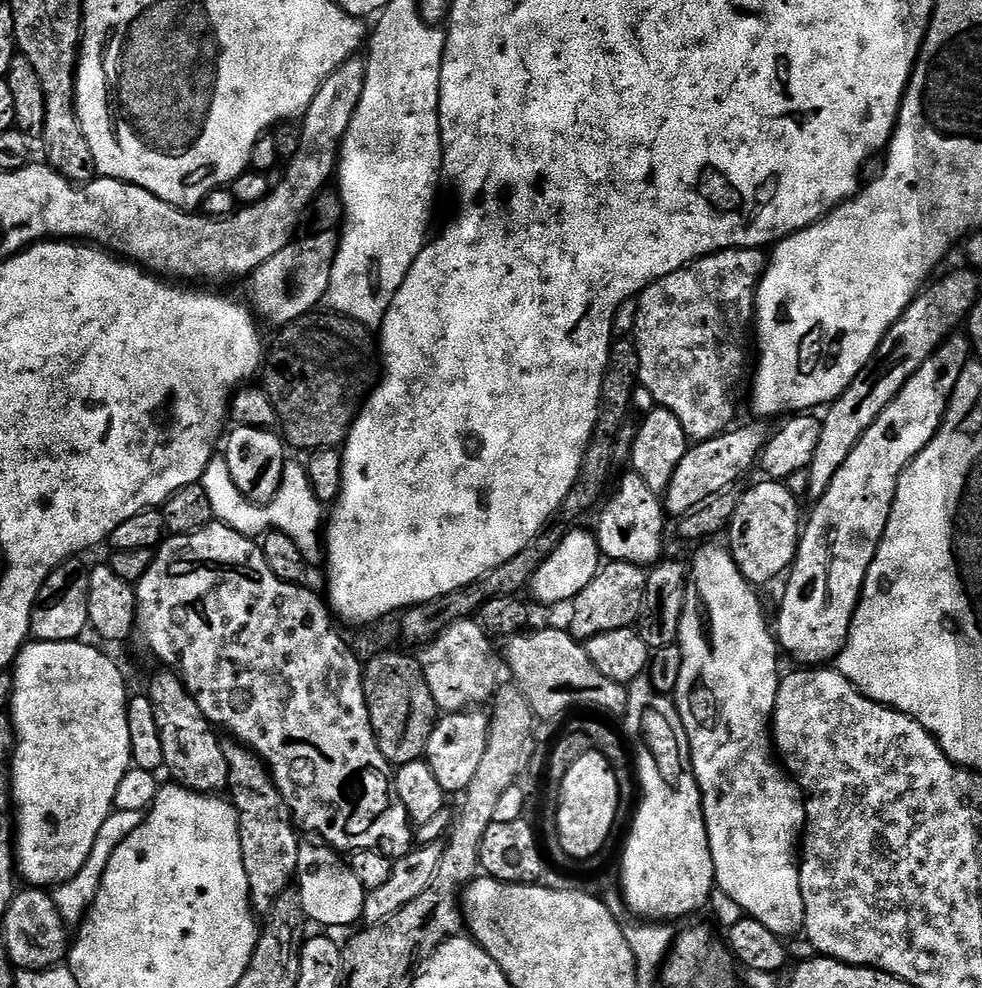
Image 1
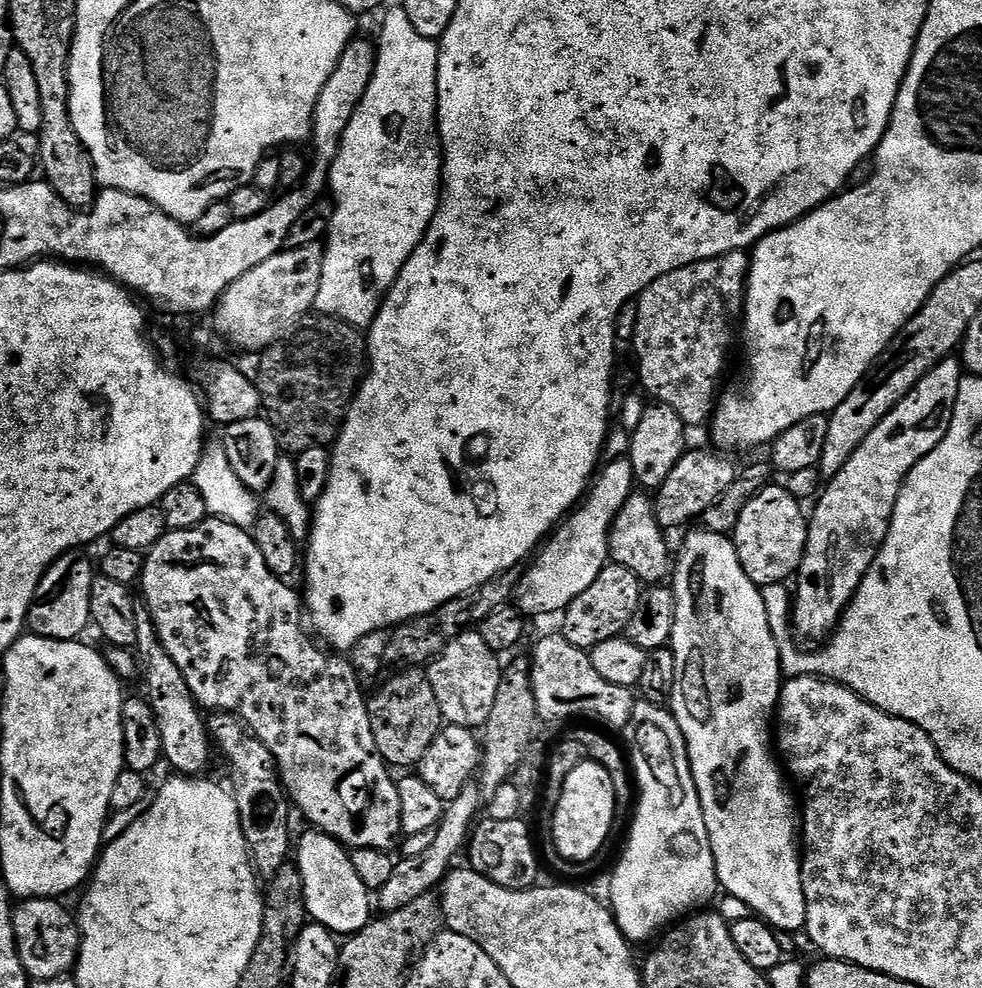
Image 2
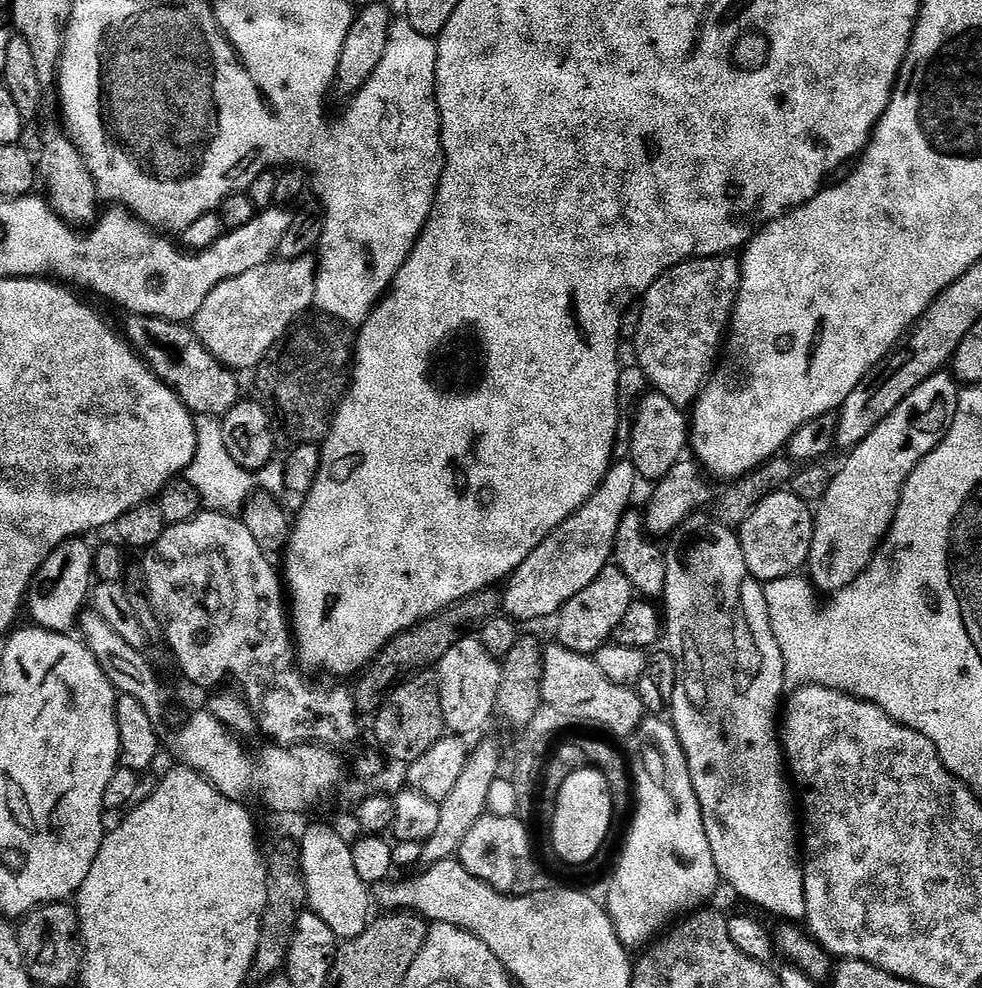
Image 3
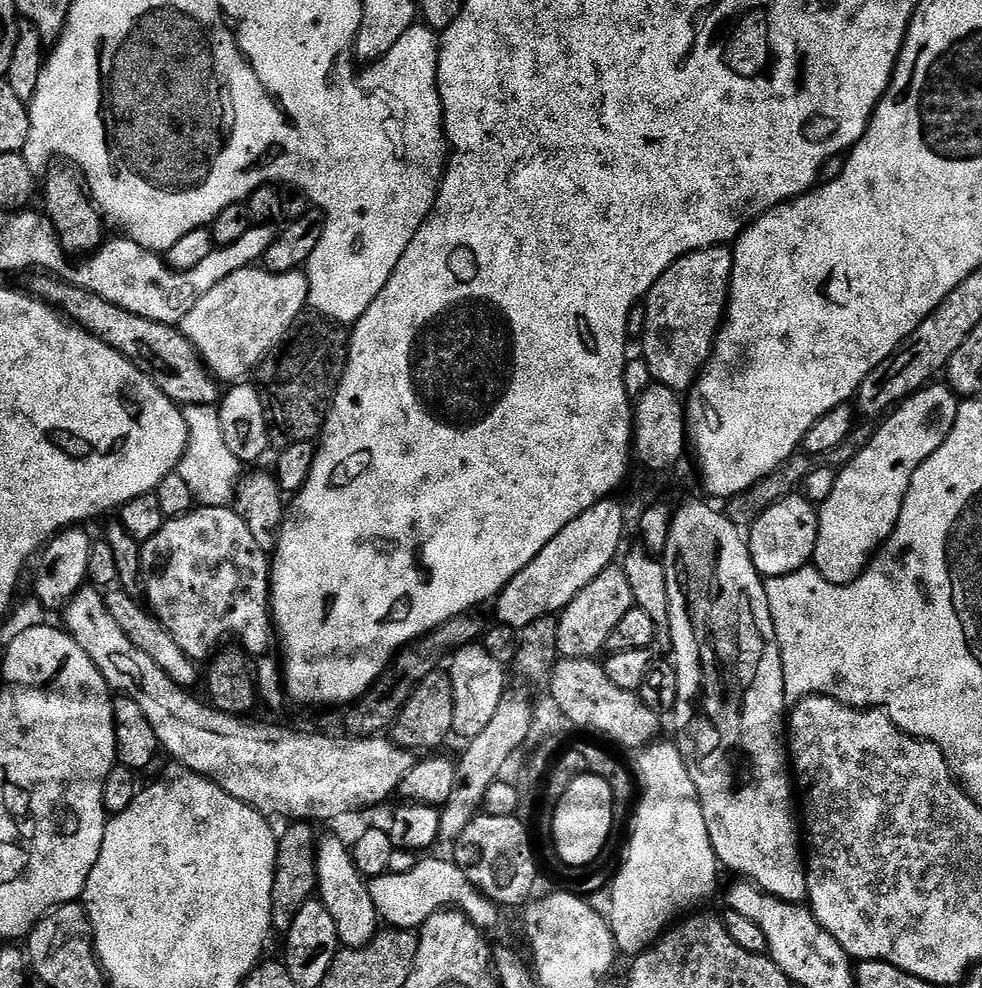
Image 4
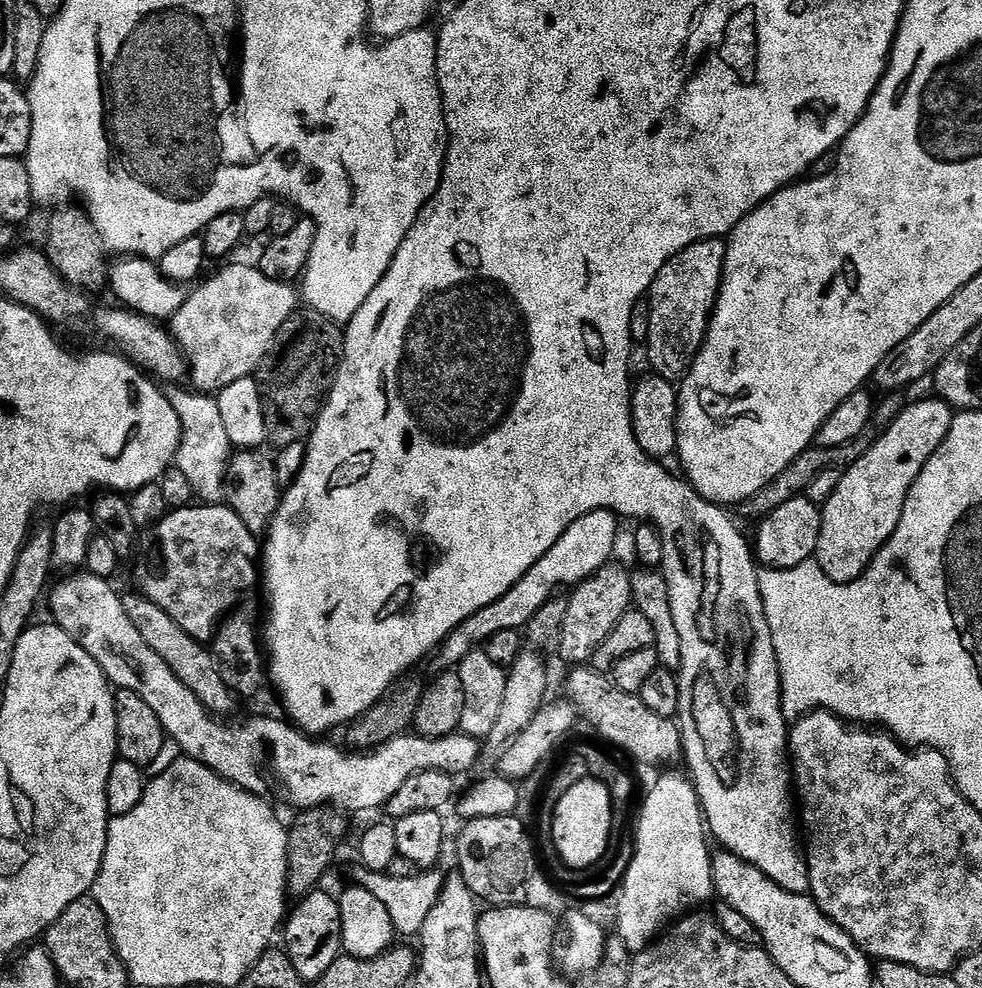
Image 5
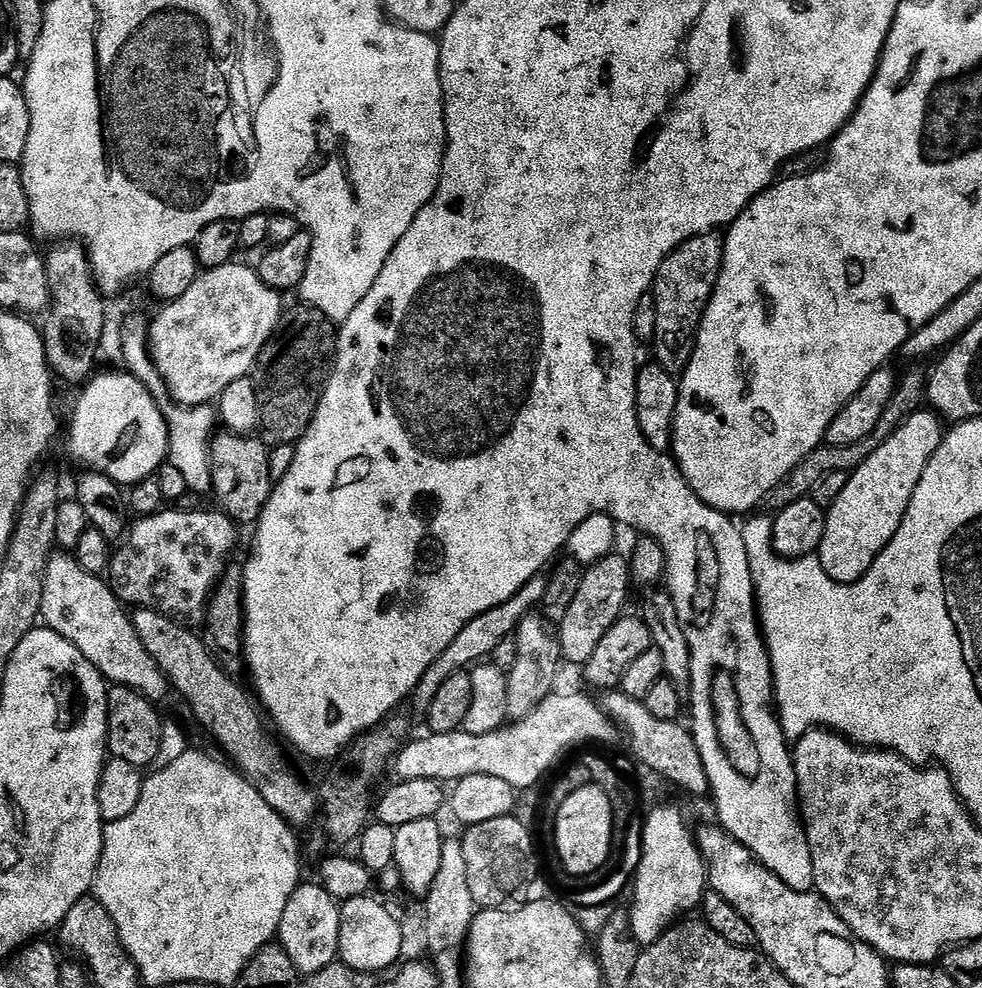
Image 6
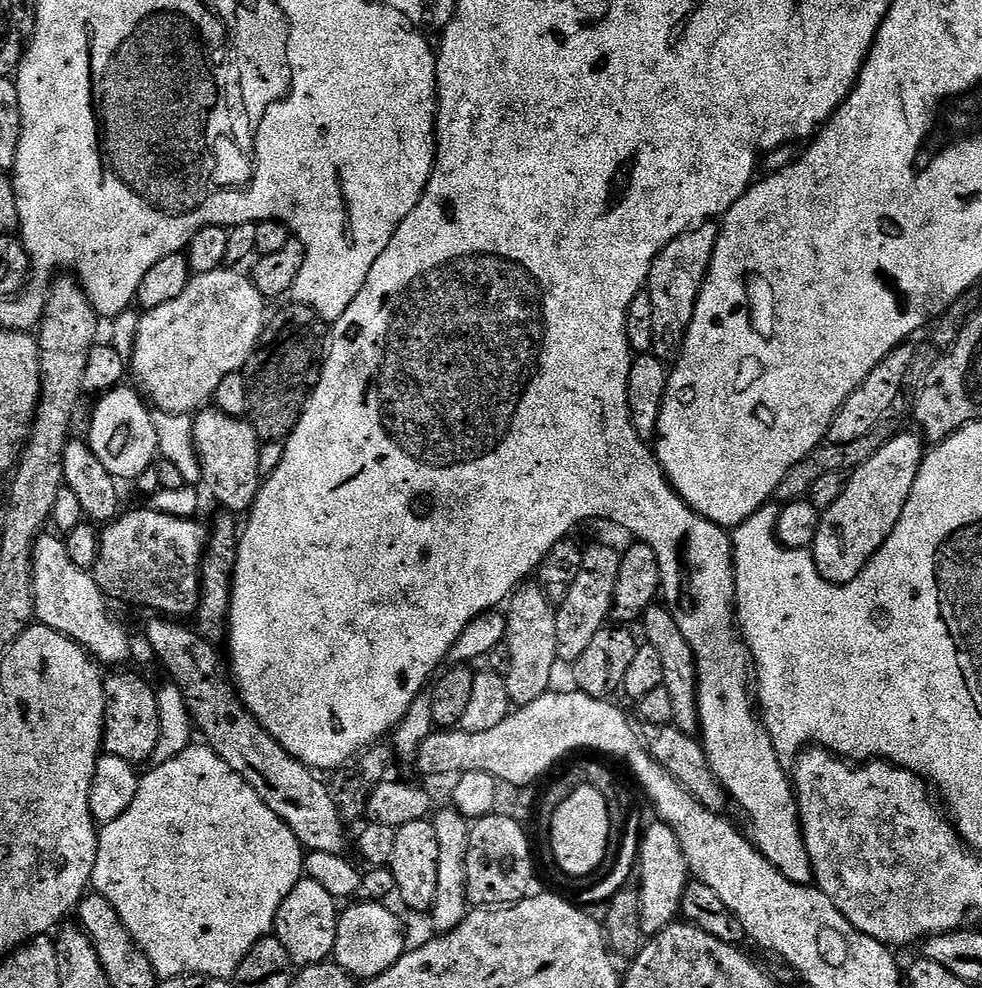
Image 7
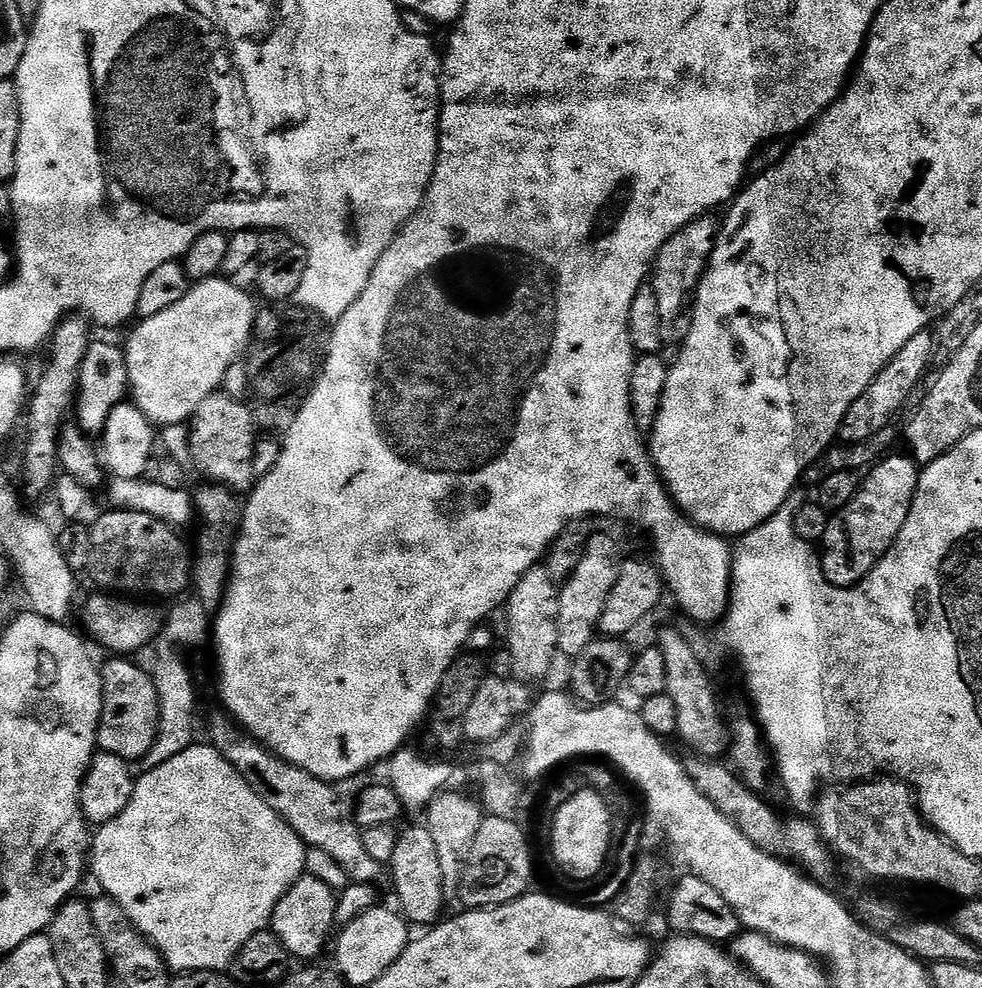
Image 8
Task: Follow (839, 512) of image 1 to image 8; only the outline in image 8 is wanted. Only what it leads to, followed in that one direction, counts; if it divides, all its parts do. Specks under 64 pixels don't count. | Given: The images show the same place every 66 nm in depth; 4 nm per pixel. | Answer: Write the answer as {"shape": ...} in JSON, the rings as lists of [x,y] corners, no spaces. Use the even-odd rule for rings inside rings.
{"shape":[[[889,454],[879,462],[871,465],[870,471],[867,473],[869,476],[865,475],[863,477],[858,494],[844,507],[842,513],[844,521],[841,524],[836,521],[839,520],[836,518],[829,519],[828,521],[828,529],[822,539],[822,546],[824,546],[825,552],[822,552],[820,556],[820,565],[824,567],[824,577],[835,588],[851,588],[858,581],[864,579],[864,575],[888,553],[890,546],[896,543],[898,534],[910,514],[910,506],[912,505],[912,499],[920,481],[921,469],[918,467],[916,461],[912,459],[911,455],[896,455]]]}

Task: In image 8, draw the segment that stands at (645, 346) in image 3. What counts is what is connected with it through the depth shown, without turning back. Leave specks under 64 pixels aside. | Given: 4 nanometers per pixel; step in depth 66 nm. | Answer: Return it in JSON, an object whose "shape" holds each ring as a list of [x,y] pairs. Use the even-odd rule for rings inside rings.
{"shape":[[[712,214],[700,216],[697,220],[691,220],[686,226],[682,226],[682,230],[678,230],[678,234],[670,237],[656,256],[656,263],[652,265],[650,273],[650,287],[654,294],[658,294],[661,325],[669,326],[668,324],[674,323],[679,318],[684,303],[686,308],[690,297],[696,291],[697,284],[704,277],[704,271],[708,269],[721,225],[721,221],[715,220],[714,217]]]}

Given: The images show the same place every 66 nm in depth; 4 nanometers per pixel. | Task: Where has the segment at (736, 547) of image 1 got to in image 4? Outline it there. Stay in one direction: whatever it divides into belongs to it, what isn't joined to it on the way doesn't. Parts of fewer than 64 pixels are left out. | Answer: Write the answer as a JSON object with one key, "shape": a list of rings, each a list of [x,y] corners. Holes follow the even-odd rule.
{"shape":[[[799,494],[785,496],[763,512],[748,530],[751,561],[761,577],[785,576],[807,567],[816,555],[818,526],[817,507]]]}

